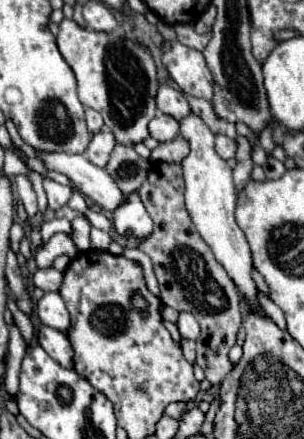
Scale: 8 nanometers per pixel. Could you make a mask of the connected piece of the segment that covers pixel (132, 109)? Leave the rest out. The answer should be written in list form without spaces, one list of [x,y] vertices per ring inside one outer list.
[[[63,19],[59,25],[57,47],[75,73],[79,101],[99,111],[105,125],[115,133],[117,143],[135,145],[149,137],[147,123],[155,117],[157,75],[151,53],[141,45],[125,47],[127,41],[115,43],[107,33],[81,29],[75,21]]]

